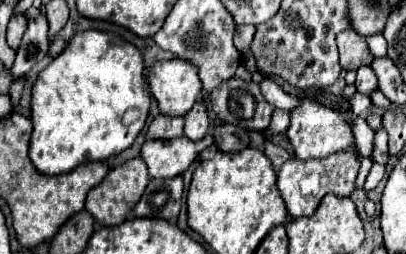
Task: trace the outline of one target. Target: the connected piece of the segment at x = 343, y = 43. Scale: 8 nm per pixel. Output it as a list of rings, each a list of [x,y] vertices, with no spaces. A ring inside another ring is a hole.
[[[352,28],[340,32],[336,36],[336,44],[340,50],[340,66],[344,72],[358,70],[360,66],[370,66],[374,56],[368,52],[364,38],[356,34]]]

